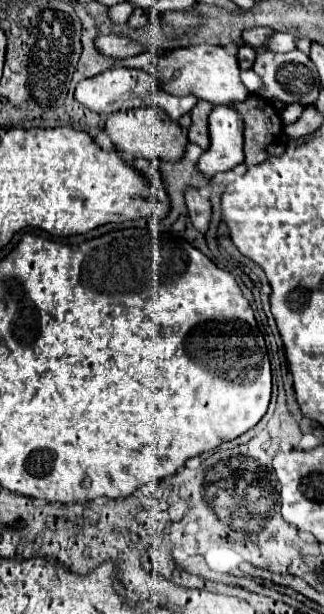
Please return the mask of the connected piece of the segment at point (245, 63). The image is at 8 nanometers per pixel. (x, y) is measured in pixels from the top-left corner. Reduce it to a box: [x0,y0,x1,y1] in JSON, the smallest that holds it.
[236,45,256,69]

